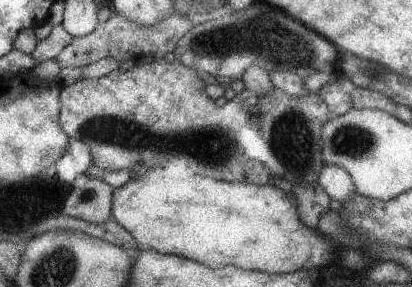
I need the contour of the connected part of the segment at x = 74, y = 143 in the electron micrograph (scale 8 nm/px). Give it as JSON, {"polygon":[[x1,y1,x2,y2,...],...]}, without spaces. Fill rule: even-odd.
{"polygon":[[69,137,69,144,67,144,63,156,55,162,56,178,59,178,63,184,73,185,75,178,85,174,91,164,92,156,89,146,77,138]]}

